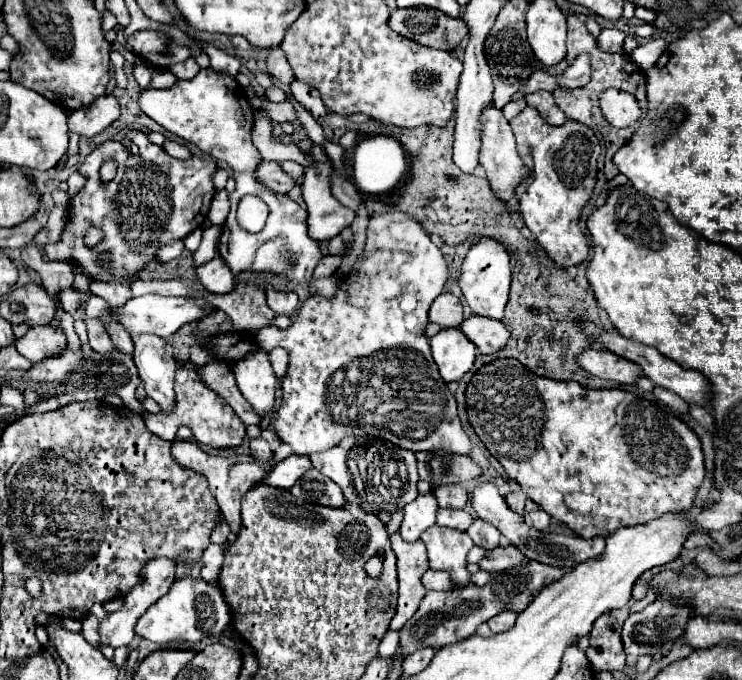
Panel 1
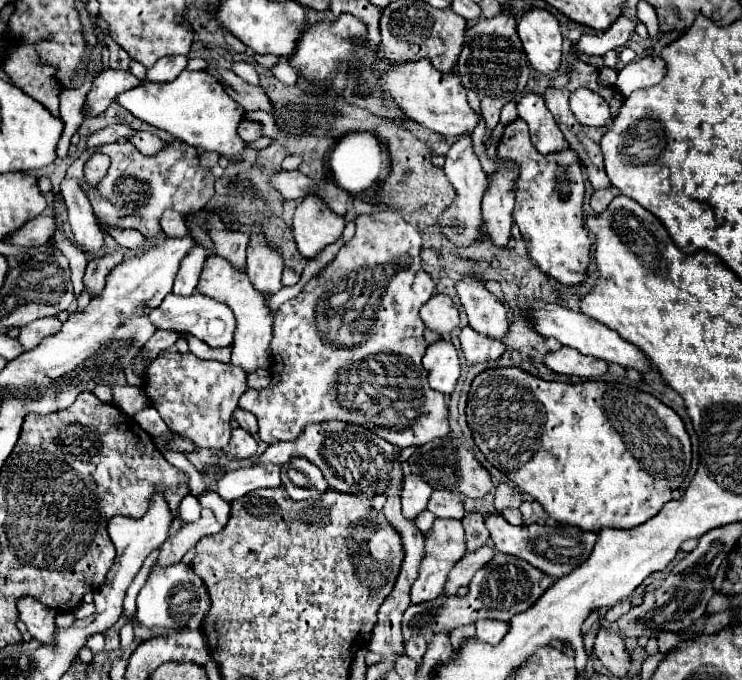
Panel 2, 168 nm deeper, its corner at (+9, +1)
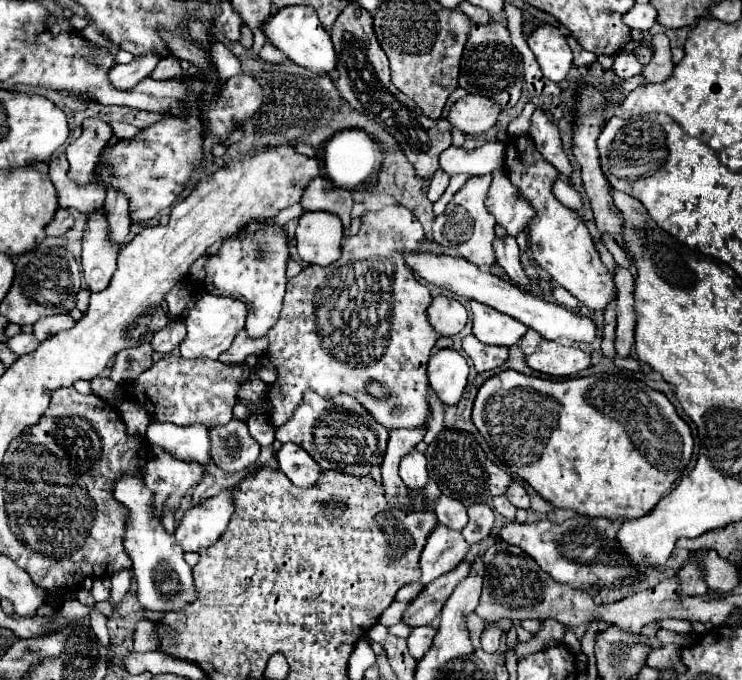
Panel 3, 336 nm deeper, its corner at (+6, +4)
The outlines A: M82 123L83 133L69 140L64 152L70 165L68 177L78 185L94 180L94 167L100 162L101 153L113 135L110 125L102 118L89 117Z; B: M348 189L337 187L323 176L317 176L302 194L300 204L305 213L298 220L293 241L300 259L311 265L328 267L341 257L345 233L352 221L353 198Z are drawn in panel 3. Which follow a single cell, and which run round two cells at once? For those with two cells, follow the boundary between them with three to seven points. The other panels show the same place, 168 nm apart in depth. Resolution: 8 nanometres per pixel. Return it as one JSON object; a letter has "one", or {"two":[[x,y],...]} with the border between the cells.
{"A":"one","B":{"two":[[305,212],[307,210],[332,212],[340,220],[345,232]]}}

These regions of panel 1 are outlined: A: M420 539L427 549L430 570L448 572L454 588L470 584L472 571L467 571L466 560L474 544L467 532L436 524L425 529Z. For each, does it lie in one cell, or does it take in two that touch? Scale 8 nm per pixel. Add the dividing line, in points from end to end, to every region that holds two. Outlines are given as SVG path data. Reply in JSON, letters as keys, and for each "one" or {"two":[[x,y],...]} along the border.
{"A":"one"}

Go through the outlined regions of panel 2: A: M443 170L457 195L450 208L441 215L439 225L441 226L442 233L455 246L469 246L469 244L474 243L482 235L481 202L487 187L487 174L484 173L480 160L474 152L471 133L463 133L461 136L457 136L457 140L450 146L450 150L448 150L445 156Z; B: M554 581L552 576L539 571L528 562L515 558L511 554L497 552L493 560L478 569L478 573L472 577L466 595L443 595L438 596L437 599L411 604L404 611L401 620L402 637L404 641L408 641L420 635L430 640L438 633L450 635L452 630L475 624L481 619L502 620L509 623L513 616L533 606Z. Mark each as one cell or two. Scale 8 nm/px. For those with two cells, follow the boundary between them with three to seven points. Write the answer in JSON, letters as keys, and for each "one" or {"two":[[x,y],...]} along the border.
{"A":"one","B":"one"}

